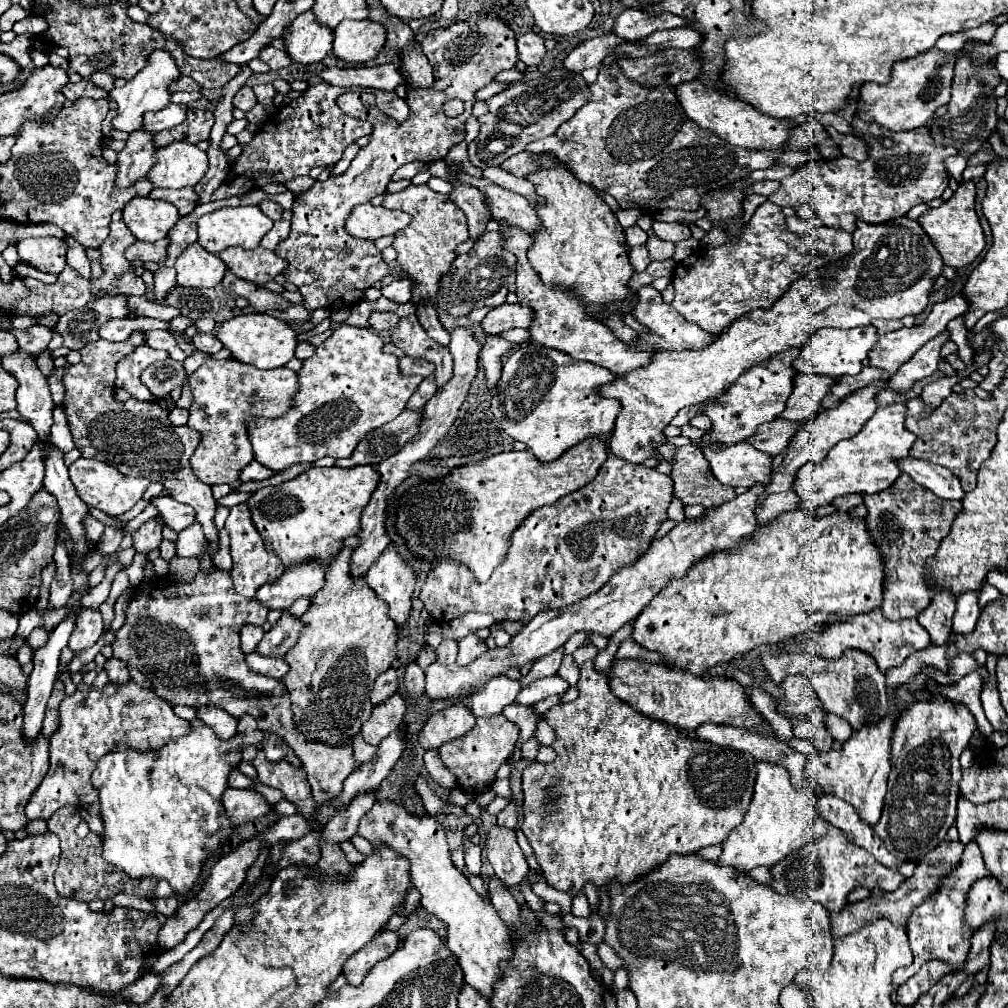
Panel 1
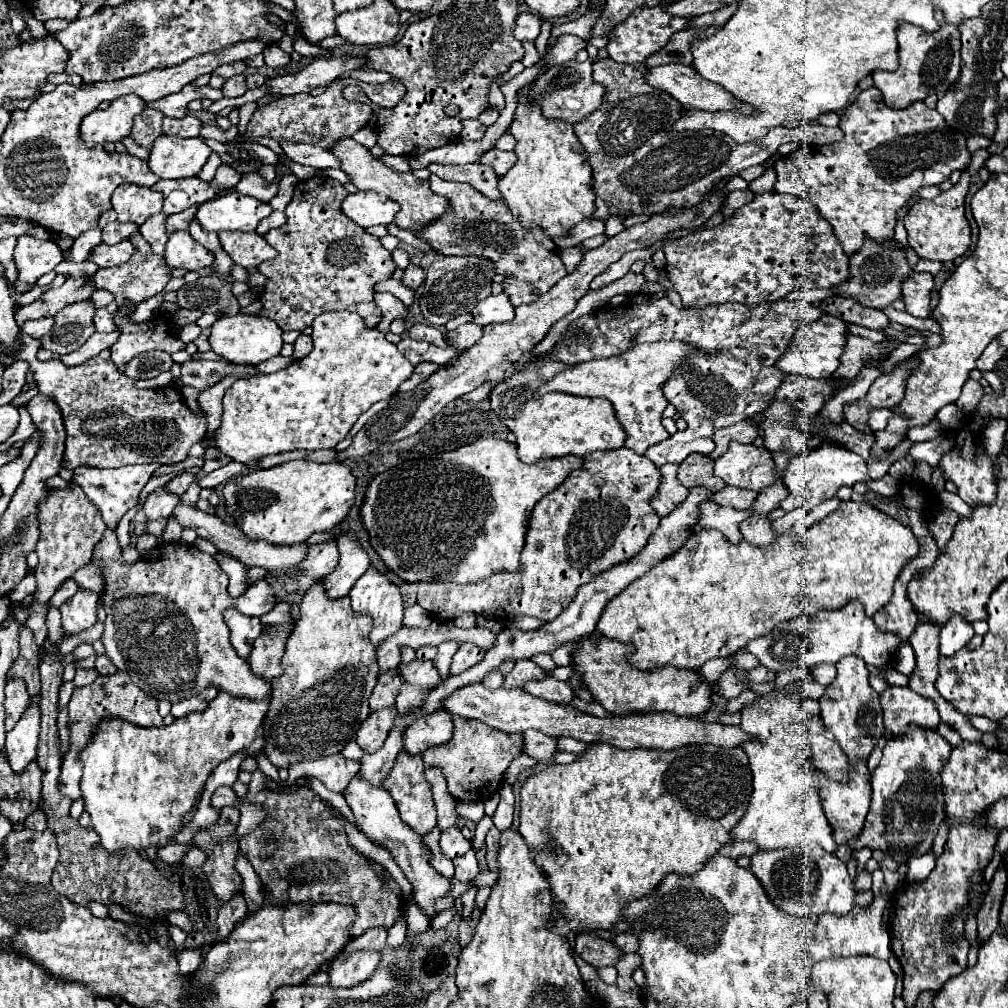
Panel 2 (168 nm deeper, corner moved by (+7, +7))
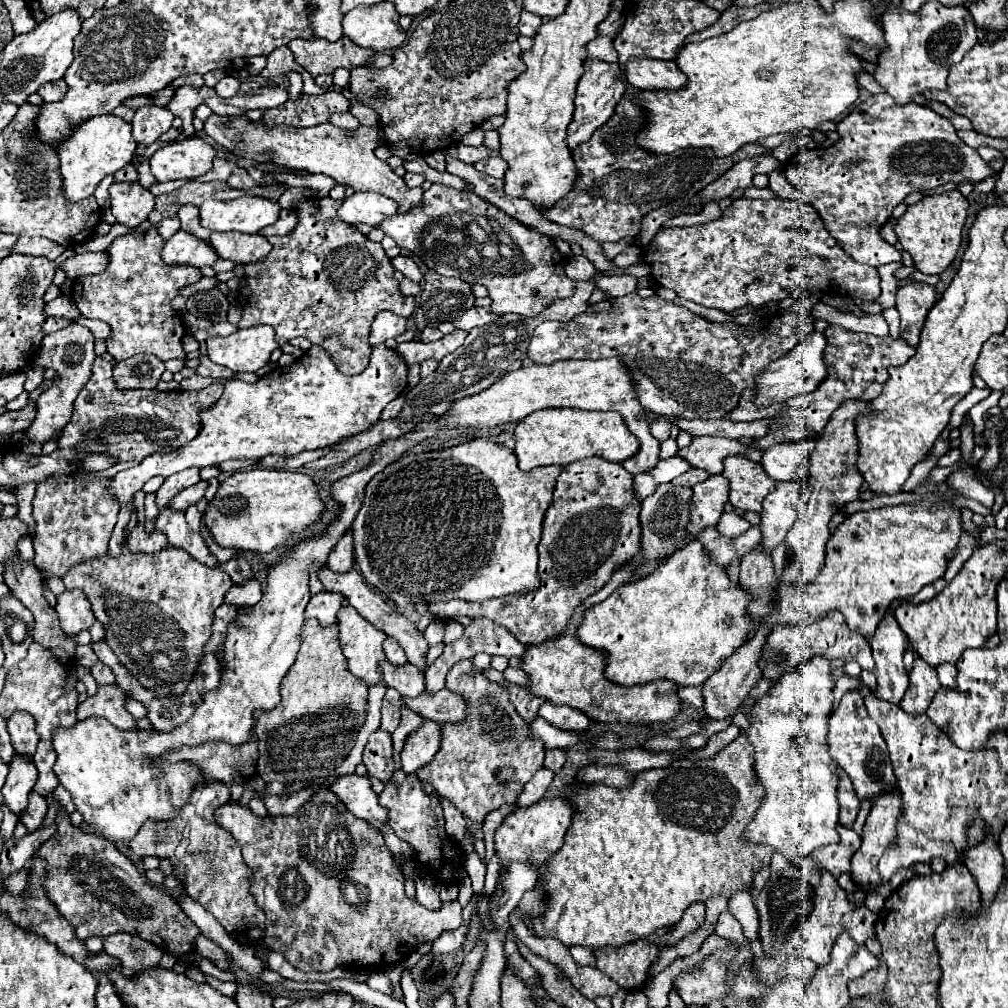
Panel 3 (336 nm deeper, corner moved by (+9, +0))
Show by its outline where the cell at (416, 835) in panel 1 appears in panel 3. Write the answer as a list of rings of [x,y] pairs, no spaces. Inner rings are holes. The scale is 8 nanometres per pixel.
[[[357,773],[339,775],[329,789],[345,803],[345,807],[355,817],[365,819],[371,827],[379,829],[387,823],[387,809],[379,805],[379,799],[371,789],[371,781],[367,777],[361,777]]]

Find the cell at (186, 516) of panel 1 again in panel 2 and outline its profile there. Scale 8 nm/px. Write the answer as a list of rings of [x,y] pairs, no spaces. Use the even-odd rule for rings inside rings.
[[[179,500],[179,504],[173,508],[173,518],[183,526],[183,528],[193,528],[201,538],[207,538],[211,544],[215,544],[221,552],[225,554],[231,554],[233,558],[241,560],[243,564],[255,564],[255,566],[263,566],[267,568],[269,572],[273,570],[287,570],[291,568],[293,564],[299,564],[305,556],[305,544],[301,546],[275,546],[275,544],[269,544],[265,540],[249,540],[243,530],[237,526],[237,524],[227,524],[223,522],[221,518],[217,516],[211,516],[211,514],[205,514],[201,512],[199,508],[195,506],[185,506],[185,502]]]

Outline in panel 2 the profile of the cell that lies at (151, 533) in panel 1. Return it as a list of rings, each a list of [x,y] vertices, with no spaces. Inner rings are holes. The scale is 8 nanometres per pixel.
[[[157,488],[145,500],[143,512],[145,512],[145,516],[147,516],[149,522],[157,520],[157,518],[167,518],[167,516],[171,516],[171,512],[173,512],[173,508],[175,508],[177,502],[179,502],[177,496],[167,494],[163,488]]]

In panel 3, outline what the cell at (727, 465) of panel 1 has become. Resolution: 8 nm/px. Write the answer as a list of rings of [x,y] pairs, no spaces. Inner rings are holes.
[[[729,455],[723,473],[731,485],[731,505],[743,511],[761,513],[763,499],[775,491],[775,481],[765,473],[763,465],[743,455]]]

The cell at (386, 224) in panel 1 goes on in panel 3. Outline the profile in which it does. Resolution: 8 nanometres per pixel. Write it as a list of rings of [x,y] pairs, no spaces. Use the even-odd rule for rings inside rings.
[[[353,193],[343,199],[339,207],[339,219],[345,223],[365,223],[369,227],[377,227],[383,219],[397,213],[397,203],[381,193]]]

